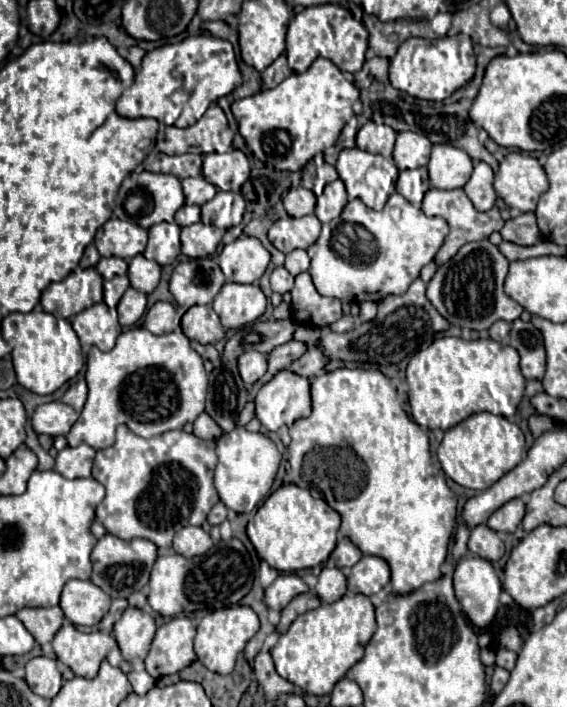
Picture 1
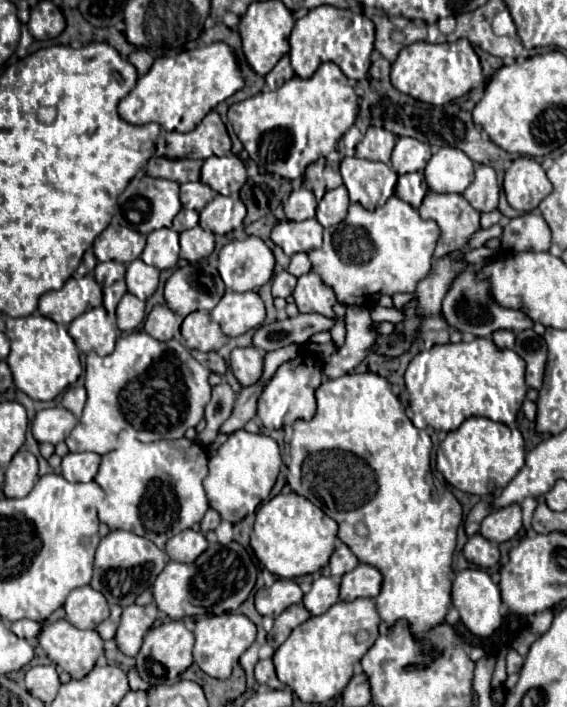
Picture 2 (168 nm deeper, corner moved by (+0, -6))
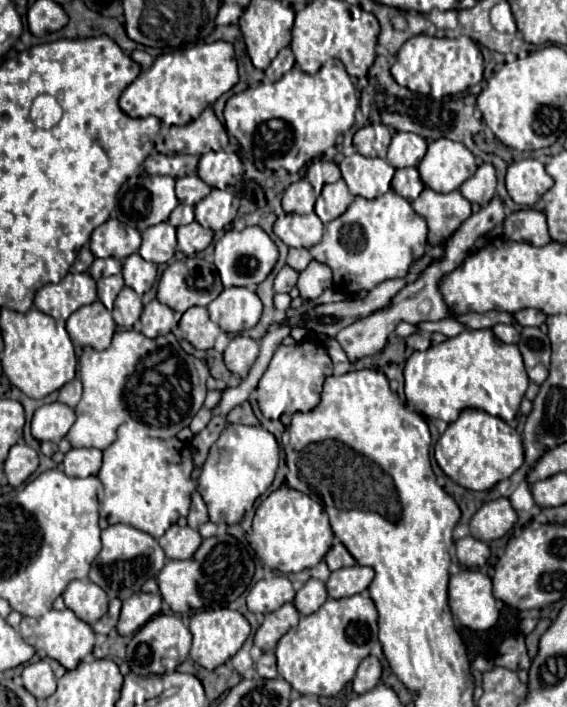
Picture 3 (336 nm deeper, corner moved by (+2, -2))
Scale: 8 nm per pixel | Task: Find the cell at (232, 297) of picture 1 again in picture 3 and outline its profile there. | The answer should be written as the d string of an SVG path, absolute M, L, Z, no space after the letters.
M224 288L222 294L208 304L208 314L224 332L238 334L258 324L262 302L248 288Z

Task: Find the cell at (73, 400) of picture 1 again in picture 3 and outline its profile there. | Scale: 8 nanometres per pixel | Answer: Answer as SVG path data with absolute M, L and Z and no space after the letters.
M74 378L72 382L64 384L58 394L60 394L60 396L58 396L58 402L74 408L74 406L80 402L80 396L82 396L82 382L80 382L78 378Z

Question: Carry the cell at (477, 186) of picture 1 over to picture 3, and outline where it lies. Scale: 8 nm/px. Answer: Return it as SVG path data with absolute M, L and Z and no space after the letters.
M482 164L476 174L472 178L468 178L462 186L460 186L462 196L468 202L476 202L476 204L488 204L494 194L496 194L496 172L492 164Z

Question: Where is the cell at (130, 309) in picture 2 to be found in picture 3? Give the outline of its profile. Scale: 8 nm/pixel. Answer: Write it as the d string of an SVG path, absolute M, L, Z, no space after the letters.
M124 286L124 290L118 294L118 298L114 302L112 311L114 322L120 328L132 328L132 324L140 318L140 314L142 314L140 296L132 288Z

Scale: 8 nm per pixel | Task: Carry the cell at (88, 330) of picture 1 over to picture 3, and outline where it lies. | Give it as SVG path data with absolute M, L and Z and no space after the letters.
M100 300L82 306L66 320L66 330L74 344L92 346L96 350L106 350L116 332L116 322Z

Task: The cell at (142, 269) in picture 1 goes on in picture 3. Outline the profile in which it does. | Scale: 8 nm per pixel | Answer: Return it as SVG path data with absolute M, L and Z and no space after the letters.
M130 254L124 260L122 266L122 276L126 286L130 286L136 294L144 294L152 288L154 280L156 280L156 264L146 262L144 258L140 258L140 254Z

